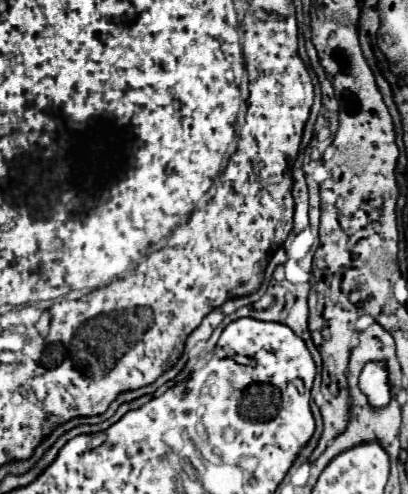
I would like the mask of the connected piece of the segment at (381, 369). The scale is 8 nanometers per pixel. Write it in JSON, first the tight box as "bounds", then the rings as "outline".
{"bounds":[358,361,392,409],"outline":[[[386,361],[366,363],[360,377],[358,377],[358,387],[366,395],[368,405],[372,409],[388,407],[388,403],[392,399],[392,383],[388,377]]]}

